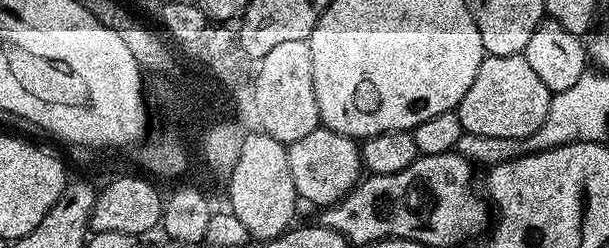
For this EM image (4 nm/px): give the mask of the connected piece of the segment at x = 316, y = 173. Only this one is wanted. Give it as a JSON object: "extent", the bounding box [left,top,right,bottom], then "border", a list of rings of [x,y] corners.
{"extent":[287,127,362,210],"border":[[[326,127],[310,130],[298,142],[287,145],[290,175],[294,178],[294,190],[301,201],[317,204],[323,210],[336,204],[362,179],[360,144],[346,134],[338,134]]]}

